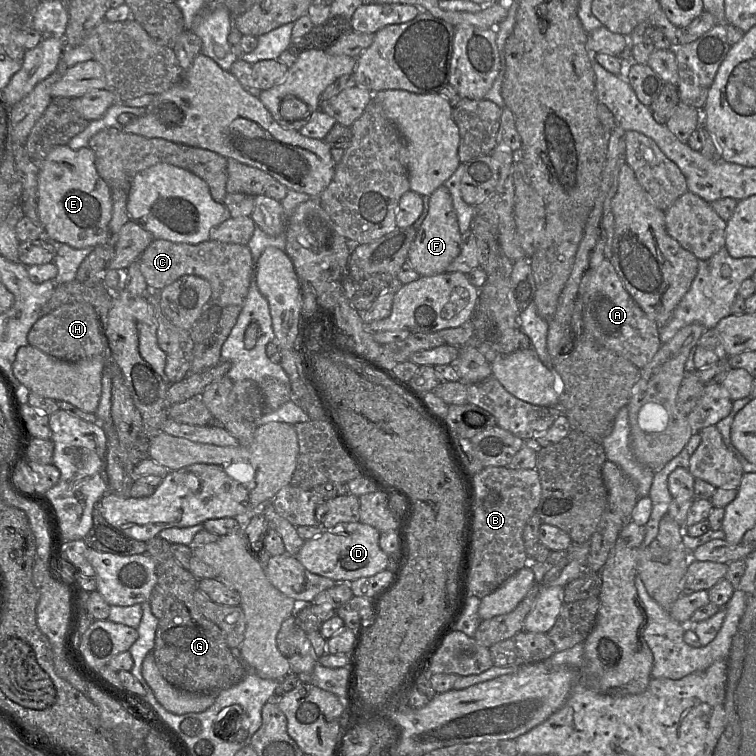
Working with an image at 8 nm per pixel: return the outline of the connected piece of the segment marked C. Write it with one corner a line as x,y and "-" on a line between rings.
155,239
137,259
150,289
162,290
184,275
196,275
211,285
211,304
221,308
242,305
248,295
253,273
252,254
247,245
207,240
198,244

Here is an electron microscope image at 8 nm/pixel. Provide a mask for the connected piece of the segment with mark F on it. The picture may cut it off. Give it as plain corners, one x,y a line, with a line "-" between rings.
445,185
439,186
429,195
428,212
417,229
408,252
407,261
419,276
433,276
447,271
449,264
460,252
461,232
459,231
452,198

